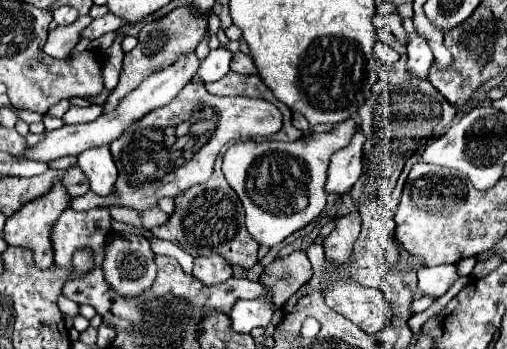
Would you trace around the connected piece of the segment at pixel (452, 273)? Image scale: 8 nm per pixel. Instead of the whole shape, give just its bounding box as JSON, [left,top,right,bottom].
[418,264,458,296]

